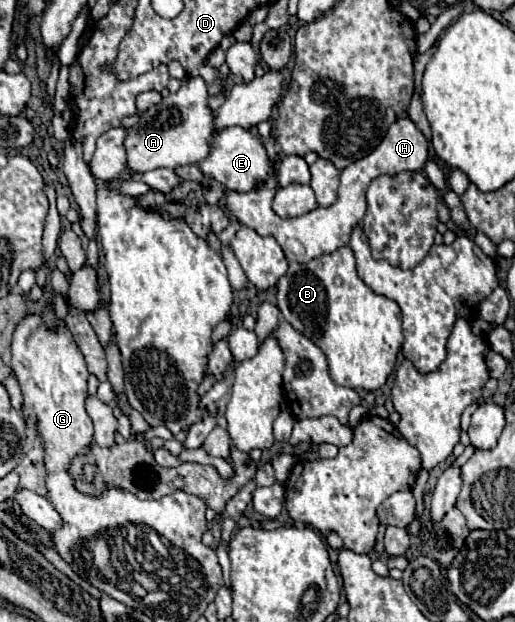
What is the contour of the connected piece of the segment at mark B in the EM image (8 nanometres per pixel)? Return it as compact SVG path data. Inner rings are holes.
M343 246L331 254L323 254L313 258L307 264L289 264L287 274L277 284L277 306L281 316L303 336L313 340L329 360L329 374L335 384L347 386L353 390L379 390L385 386L389 374L395 368L397 354L403 348L403 328L401 328L401 310L399 306L375 294L365 282L359 278L355 268L355 256L351 254L349 246ZM341 278L341 286L335 280Z

